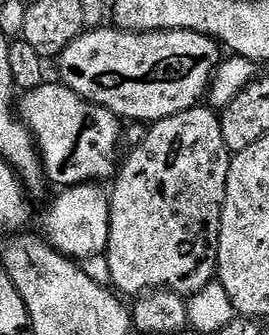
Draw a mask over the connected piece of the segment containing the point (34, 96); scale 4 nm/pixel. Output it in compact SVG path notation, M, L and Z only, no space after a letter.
M41 83L22 97L18 101L18 112L32 130L40 160L48 158L44 169L52 169L51 177L60 177L60 187L96 183L101 180L99 177L113 176L118 165L116 144L122 127L119 118L61 83Z

